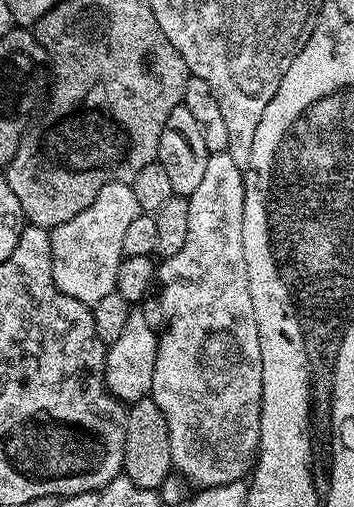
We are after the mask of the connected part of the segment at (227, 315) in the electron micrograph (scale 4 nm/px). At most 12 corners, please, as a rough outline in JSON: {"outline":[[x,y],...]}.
{"outline":[[210,153],[164,258],[151,396],[174,470],[245,481],[263,359],[242,166]]}

